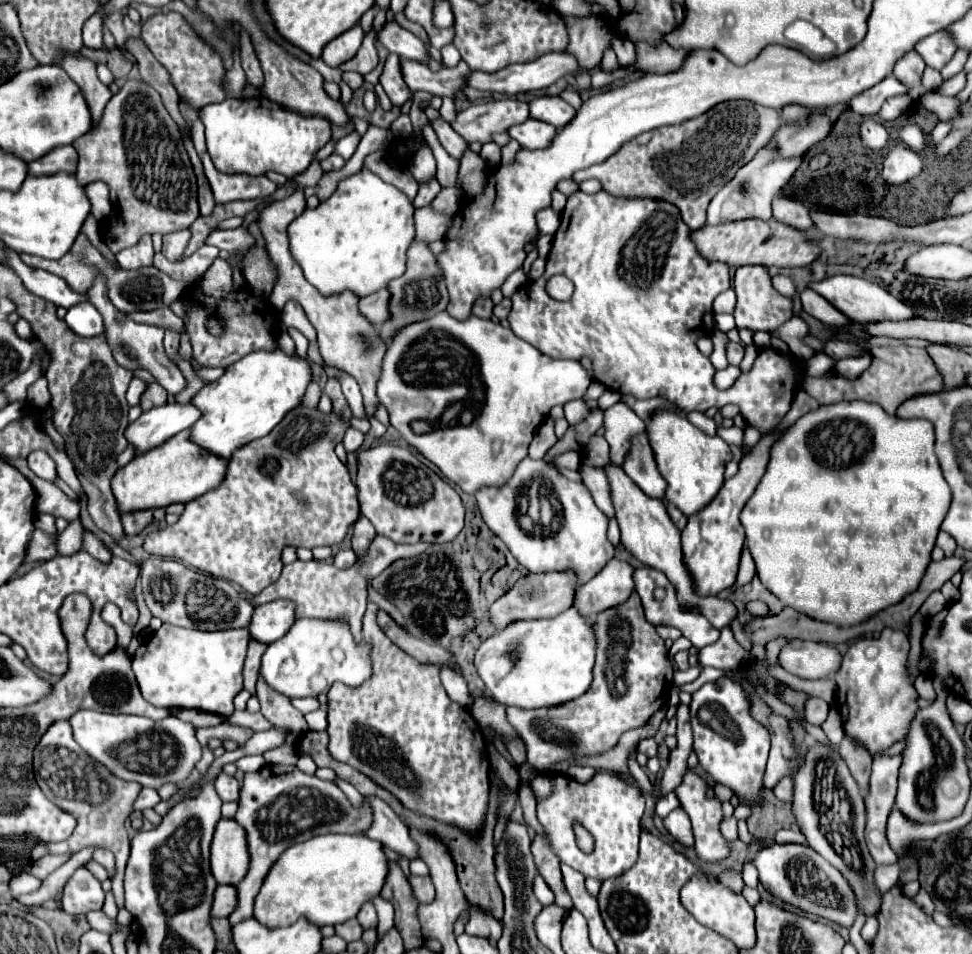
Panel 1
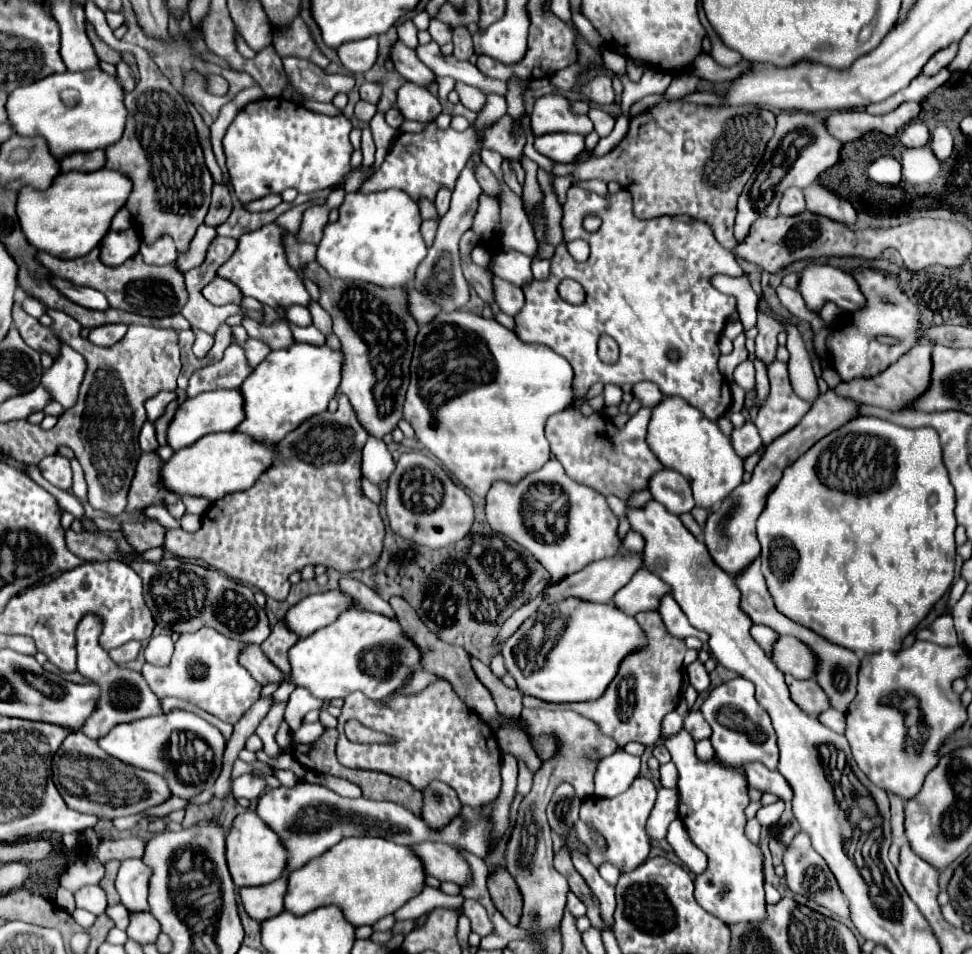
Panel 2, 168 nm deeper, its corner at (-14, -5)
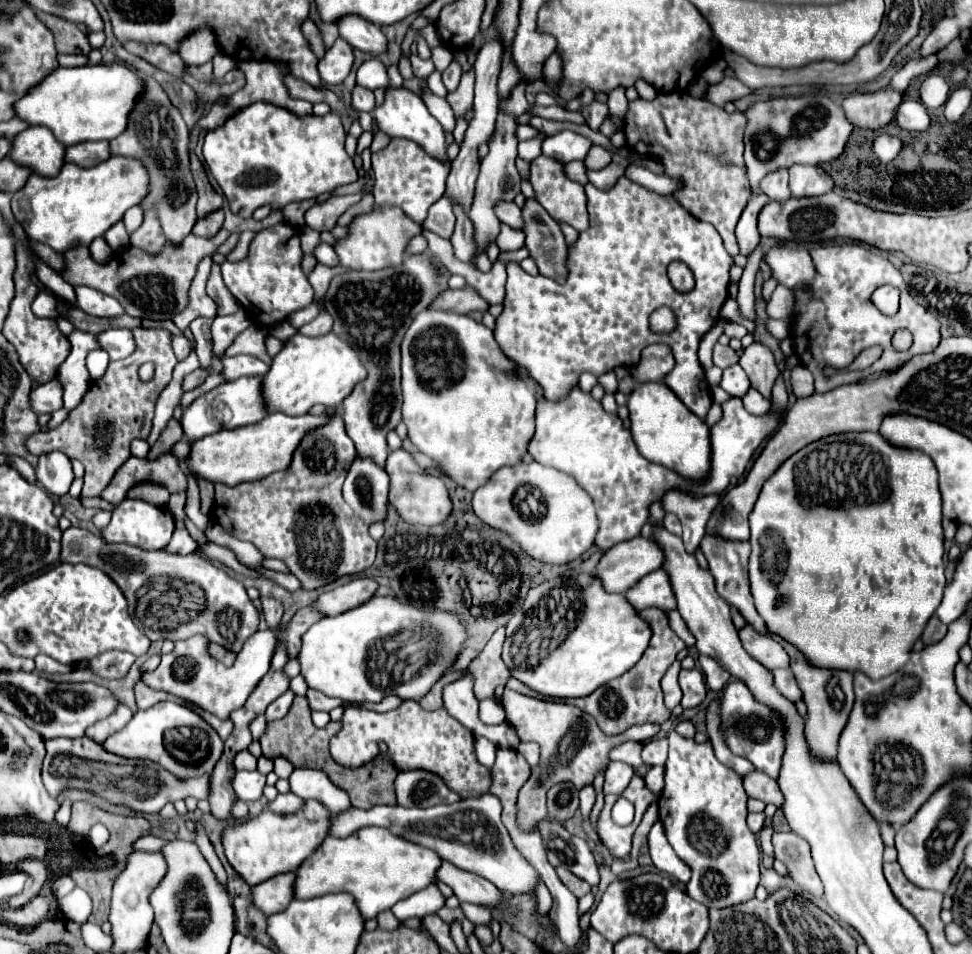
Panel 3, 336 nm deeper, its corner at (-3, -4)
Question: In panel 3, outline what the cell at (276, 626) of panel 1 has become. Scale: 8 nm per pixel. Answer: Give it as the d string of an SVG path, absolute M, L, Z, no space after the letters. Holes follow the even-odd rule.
M369 577L351 579L347 585L323 593L313 607L317 611L321 611L325 617L327 615L339 615L339 613L345 613L345 611L359 607L365 601L369 601L375 595L377 587L379 587L377 581L373 581Z

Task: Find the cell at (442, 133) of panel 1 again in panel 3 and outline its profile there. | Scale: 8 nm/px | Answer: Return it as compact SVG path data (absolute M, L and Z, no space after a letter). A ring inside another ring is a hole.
M515 203L497 205L497 217L501 217L501 221L513 229L523 229L523 225L525 225L521 209Z

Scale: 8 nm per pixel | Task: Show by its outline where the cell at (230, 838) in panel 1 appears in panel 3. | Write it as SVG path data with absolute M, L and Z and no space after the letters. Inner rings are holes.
M305 799L303 809L297 813L281 815L273 811L263 811L259 817L253 817L241 825L231 825L223 833L223 847L233 869L249 883L259 885L269 877L295 871L305 857L309 857L321 841L327 837L331 827L331 813L325 805L315 799Z

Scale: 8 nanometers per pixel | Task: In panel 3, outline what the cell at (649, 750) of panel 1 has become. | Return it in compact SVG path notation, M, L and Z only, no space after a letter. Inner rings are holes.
M665 737L661 739L651 739L643 745L643 751L641 751L641 757L643 757L643 763L653 767L653 765L659 765L659 767L665 767L665 761L667 761L667 751L669 751L669 743Z

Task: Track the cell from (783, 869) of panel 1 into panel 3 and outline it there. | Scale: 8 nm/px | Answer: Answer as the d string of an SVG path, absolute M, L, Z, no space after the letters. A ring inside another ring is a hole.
M777 831L773 833L773 845L775 845L775 857L791 869L791 879L803 885L813 895L823 895L823 885L811 859L809 843L795 833Z

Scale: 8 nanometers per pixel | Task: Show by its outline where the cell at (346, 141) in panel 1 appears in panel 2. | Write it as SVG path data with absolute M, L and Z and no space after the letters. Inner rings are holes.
M362 130L362 166L370 168L374 164L374 140L372 140L372 132L370 130Z

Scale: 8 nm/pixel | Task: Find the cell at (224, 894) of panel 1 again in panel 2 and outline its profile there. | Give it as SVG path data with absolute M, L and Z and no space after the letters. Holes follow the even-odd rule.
M278 878L270 884L264 884L264 886L240 888L238 894L240 894L240 900L242 900L242 906L244 906L246 914L252 920L258 920L258 922L280 914L286 884L288 884L288 880Z

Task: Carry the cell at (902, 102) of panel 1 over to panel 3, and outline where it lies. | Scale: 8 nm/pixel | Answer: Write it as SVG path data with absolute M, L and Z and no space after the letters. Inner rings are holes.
M881 87L873 93L857 93L847 97L841 107L847 117L859 129L881 129L893 117L901 103L901 91L893 87Z

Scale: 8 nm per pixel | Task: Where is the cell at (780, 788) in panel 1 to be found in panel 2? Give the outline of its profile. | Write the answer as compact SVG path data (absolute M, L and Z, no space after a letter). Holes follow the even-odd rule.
M754 762L754 764L748 764L744 768L746 772L746 778L748 778L748 784L760 792L772 792L776 796L780 796L786 804L792 800L792 788L788 784L788 780L776 770L766 770L764 764L760 762Z

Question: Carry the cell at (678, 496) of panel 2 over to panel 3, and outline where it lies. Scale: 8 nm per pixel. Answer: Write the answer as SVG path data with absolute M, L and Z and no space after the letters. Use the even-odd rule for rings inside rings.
M671 491L665 493L663 505L667 513L677 513L677 517L683 521L683 545L685 551L695 555L703 535L705 535L705 525L715 511L719 503L719 495L707 495L701 499L695 499L687 493L681 491Z

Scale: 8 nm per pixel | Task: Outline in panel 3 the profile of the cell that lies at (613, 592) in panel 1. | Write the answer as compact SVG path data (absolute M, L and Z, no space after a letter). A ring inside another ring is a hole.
M657 569L649 573L645 579L635 583L625 595L639 611L647 607L659 607L663 611L677 609L677 599L665 569Z

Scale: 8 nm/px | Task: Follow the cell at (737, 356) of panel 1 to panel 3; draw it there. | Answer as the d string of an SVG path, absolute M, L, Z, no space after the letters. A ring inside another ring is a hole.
M731 365L723 371L723 379L721 379L721 387L731 395L731 397L743 397L751 383L749 377L745 375L745 371L739 365Z

